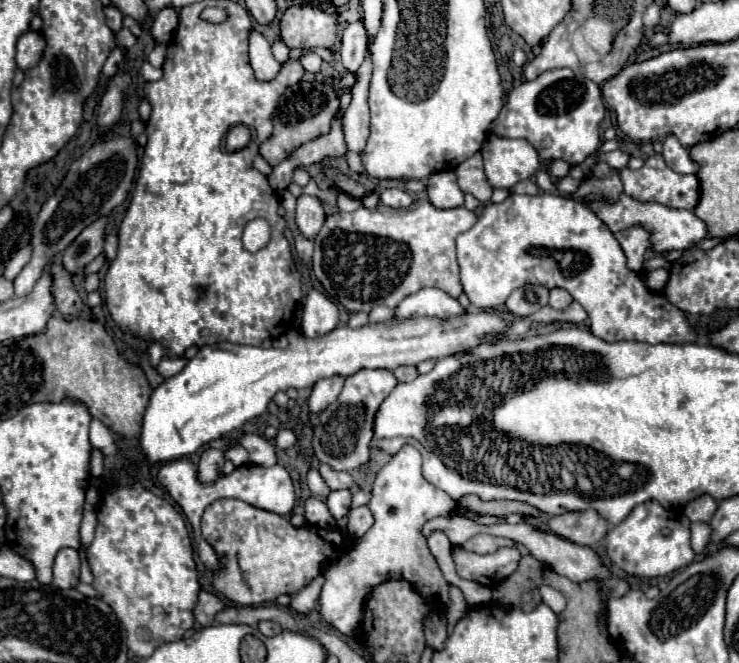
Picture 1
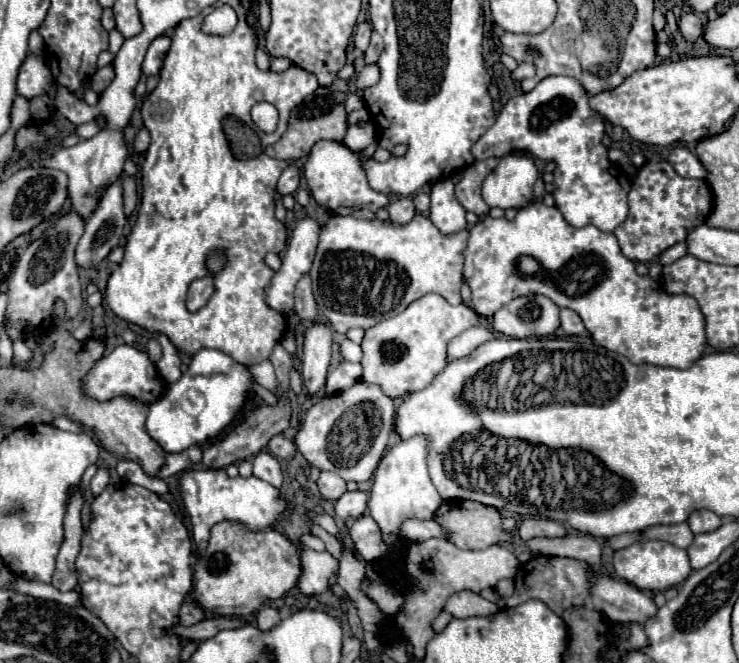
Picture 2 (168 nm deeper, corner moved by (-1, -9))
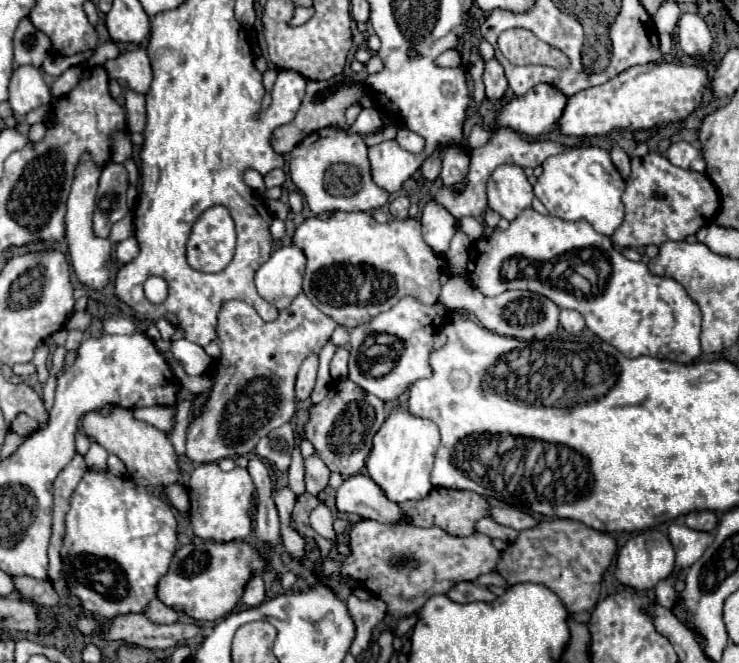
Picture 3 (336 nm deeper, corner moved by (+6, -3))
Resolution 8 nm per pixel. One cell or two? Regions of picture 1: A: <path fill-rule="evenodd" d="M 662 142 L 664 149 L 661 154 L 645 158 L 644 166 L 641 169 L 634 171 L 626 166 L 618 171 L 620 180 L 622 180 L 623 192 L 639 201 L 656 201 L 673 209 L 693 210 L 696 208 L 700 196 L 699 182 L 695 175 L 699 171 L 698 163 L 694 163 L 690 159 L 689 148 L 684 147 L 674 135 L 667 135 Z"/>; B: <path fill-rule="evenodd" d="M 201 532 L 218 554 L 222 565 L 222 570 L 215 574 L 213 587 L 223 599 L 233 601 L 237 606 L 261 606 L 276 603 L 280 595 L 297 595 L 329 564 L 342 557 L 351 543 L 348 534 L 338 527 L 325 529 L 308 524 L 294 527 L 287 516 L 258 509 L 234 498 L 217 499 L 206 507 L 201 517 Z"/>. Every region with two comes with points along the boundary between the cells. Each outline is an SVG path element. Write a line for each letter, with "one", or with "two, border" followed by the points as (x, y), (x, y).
A: two, border (661, 153), (663, 161), (673, 170), (680, 173), (694, 174)
B: one

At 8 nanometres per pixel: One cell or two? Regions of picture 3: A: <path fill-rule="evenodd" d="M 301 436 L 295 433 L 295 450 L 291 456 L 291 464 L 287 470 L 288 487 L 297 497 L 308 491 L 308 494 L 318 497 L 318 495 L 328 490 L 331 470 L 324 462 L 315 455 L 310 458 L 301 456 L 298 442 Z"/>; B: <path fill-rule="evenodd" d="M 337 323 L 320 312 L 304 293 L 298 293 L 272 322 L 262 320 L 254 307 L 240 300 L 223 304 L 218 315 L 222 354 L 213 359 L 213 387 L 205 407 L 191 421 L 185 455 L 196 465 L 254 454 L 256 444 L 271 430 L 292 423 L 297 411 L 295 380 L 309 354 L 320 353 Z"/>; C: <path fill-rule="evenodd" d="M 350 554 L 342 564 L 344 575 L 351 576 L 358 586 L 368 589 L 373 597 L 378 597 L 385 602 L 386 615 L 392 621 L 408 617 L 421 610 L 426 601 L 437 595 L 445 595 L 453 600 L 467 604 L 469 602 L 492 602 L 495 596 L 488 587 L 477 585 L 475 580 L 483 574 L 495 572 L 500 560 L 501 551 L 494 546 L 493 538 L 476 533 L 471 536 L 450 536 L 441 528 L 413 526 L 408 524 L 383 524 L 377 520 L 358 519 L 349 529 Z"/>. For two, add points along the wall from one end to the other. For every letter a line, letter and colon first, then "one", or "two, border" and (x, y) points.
A: two, border (305, 458), (303, 460), (304, 487), (307, 490)
B: one
C: two, border (474, 582), (467, 580), (458, 581), (445, 595)

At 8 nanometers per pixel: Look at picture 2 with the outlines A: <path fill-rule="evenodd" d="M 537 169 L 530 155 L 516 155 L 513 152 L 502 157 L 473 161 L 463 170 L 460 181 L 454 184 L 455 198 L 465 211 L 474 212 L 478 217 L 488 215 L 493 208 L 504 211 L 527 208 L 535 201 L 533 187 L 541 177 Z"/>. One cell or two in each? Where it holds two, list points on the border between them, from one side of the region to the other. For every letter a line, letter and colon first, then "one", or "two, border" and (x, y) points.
A: two, border (500, 157), (481, 185), (482, 199), (490, 208)

